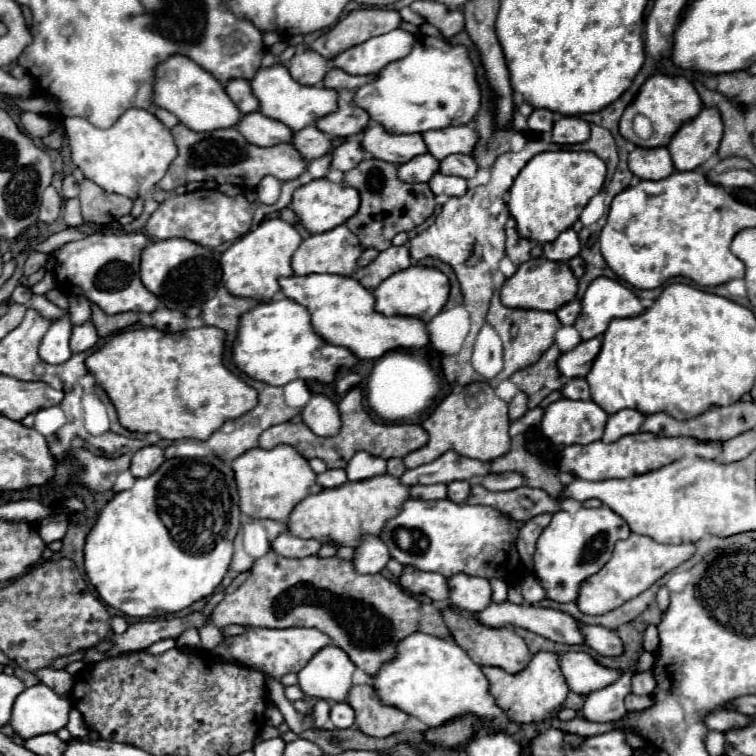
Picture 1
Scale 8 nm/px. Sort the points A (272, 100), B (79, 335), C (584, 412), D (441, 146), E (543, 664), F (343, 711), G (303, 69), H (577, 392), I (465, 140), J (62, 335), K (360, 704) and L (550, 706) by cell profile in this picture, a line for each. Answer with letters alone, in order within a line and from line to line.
A
B
C
D I
E L
F
G
H
J
K

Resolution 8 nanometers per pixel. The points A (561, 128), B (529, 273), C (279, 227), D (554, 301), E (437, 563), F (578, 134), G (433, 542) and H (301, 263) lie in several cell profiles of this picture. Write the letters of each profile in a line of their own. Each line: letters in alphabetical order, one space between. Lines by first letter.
A F
B D
C
E G
H

